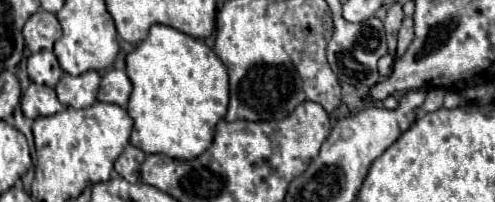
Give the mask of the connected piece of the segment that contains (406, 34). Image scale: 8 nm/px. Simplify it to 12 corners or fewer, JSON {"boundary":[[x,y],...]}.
{"boundary":[[402,20],[402,28],[398,32],[398,52],[404,50],[414,38],[414,20]]}

